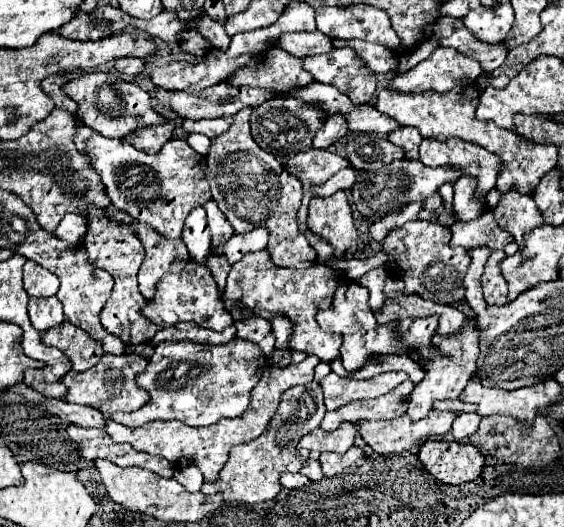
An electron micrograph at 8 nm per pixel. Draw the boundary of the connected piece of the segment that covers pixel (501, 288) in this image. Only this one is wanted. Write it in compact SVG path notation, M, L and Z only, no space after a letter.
M495 250L491 252L487 264L485 264L485 272L481 276L481 288L483 288L483 298L485 302L491 304L507 304L507 286L505 280L501 280L501 272L499 272L499 262L505 258L505 252Z

